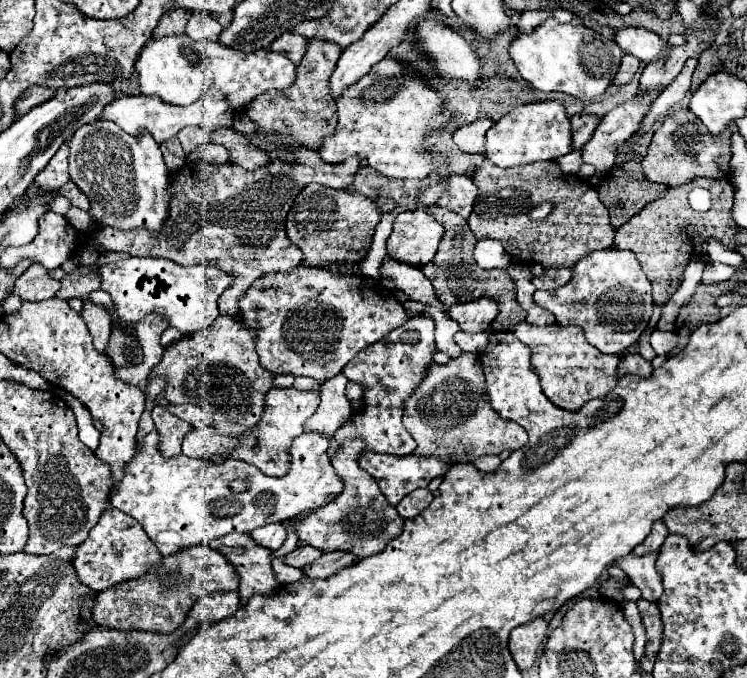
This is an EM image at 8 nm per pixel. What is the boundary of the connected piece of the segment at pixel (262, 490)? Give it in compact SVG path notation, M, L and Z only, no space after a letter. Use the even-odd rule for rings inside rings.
M151 431L139 441L139 449L131 457L131 461L125 465L125 475L119 481L121 487L117 487L117 491L111 497L111 507L137 519L161 555L169 555L169 553L189 547L189 545L209 545L211 541L215 541L223 535L229 535L229 533L251 533L253 529L263 527L267 523L289 521L295 515L309 511L309 509L323 507L329 501L333 501L337 495L341 495L343 481L339 479L337 471L333 469L329 457L327 457L327 447L329 447L329 439L325 435L319 435L319 433L299 435L289 448L291 455L289 471L285 473L285 477L275 479L275 477L261 475L253 465L239 461L239 459L229 459L223 465L213 465L205 459L189 459L183 455L165 459L157 451L157 431ZM233 479L247 481L249 491L233 493L229 489L229 483Z

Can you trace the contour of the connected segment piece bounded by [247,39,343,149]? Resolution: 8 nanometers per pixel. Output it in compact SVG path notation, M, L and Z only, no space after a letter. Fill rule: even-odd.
M309 39L305 57L297 65L297 77L293 85L285 91L267 91L253 99L247 107L249 117L257 123L257 131L269 131L275 135L291 135L301 141L301 145L315 149L321 139L333 135L337 125L337 107L331 97L329 79L335 71L335 65L341 57L343 49L337 43L325 39Z

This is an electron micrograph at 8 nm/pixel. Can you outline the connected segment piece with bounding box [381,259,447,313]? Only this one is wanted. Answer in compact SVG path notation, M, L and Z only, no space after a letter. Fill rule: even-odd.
M385 259L383 265L381 265L381 275L393 279L395 285L409 299L421 301L423 305L431 305L431 307L437 307L437 309L447 313L447 307L437 299L431 281L423 275L423 271L419 267L413 267L413 265L407 265L407 263L399 263L399 261L393 261L393 259Z

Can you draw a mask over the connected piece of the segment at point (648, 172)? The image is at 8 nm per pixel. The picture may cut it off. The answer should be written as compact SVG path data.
M681 109L671 115L659 125L655 131L647 155L643 157L641 165L645 177L649 181L665 183L667 187L677 187L693 177L727 177L729 173L729 159L731 159L731 129L723 129L719 135L711 135L703 123L689 111Z

